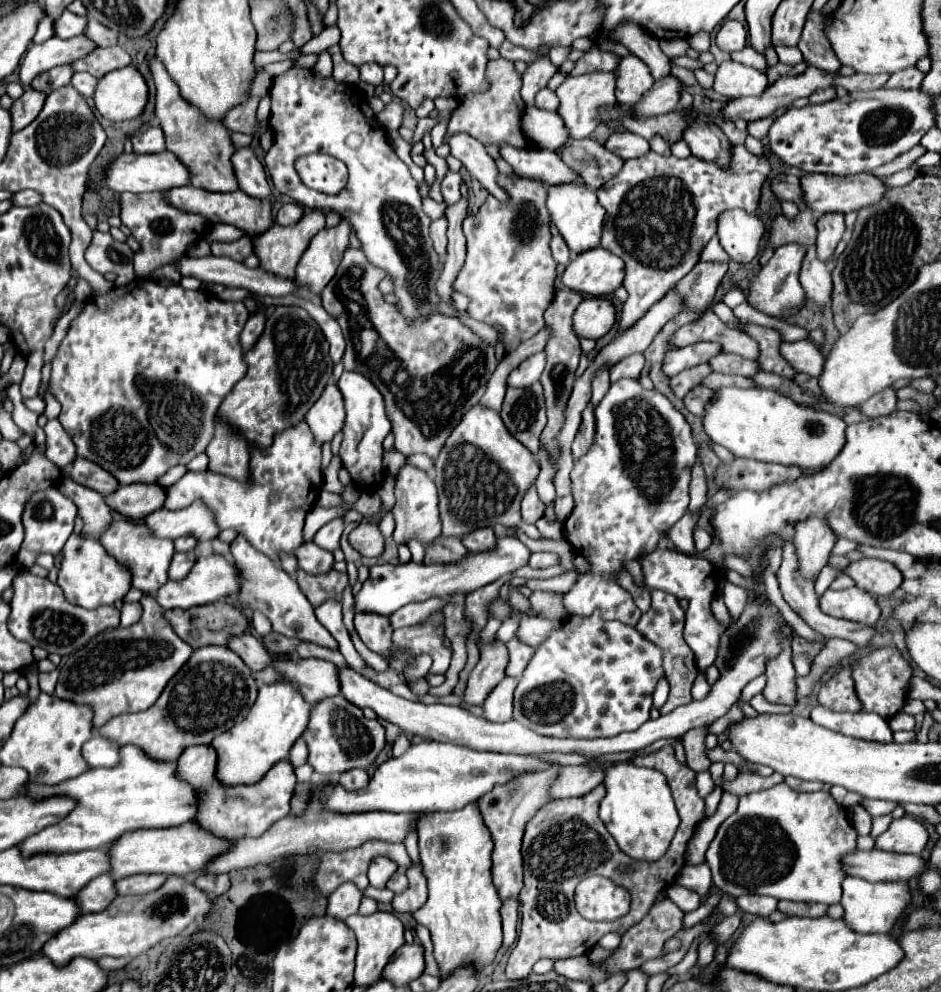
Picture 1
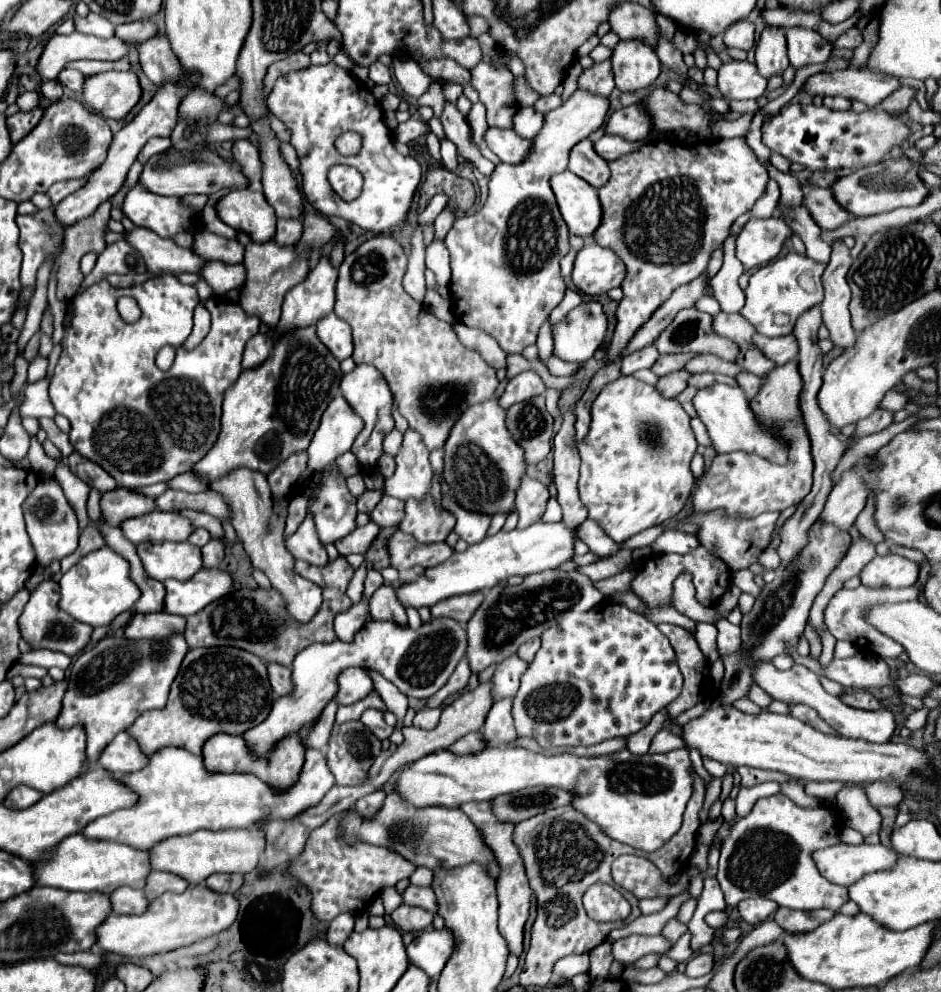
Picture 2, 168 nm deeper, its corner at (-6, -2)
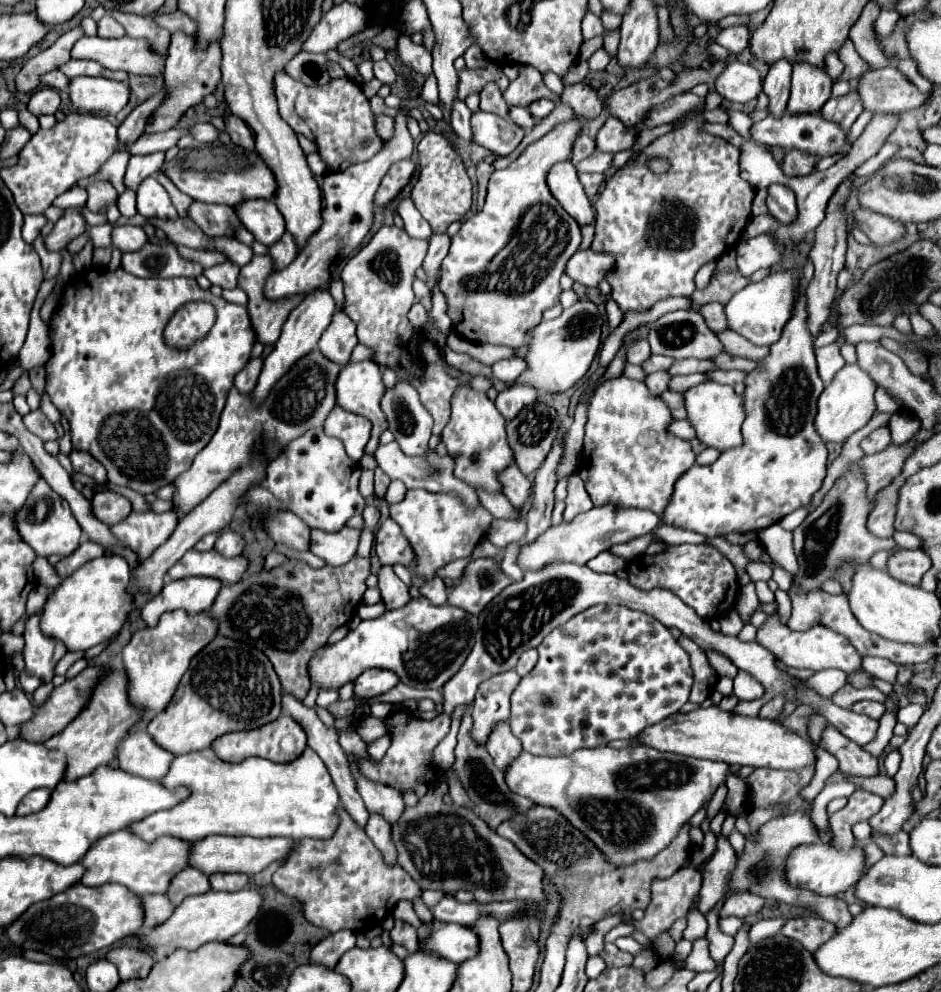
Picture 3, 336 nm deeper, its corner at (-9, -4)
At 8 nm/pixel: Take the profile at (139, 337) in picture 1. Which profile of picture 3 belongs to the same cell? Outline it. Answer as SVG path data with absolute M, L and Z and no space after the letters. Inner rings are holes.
M84 270L80 274L76 274L64 288L62 292L62 304L60 310L50 318L50 340L52 340L52 362L48 366L48 396L52 400L52 404L58 410L64 410L64 416L68 420L70 426L70 434L72 434L72 446L76 450L84 450L90 452L108 472L108 480L112 484L118 486L128 486L140 494L150 494L150 492L158 492L162 486L172 484L182 472L186 472L192 466L194 456L208 446L208 442L212 440L214 432L218 430L218 420L222 414L222 408L226 404L226 396L228 390L234 384L236 374L246 366L246 362L250 360L252 354L252 346L256 342L256 332L252 328L252 322L248 318L248 312L244 306L238 304L230 304L224 298L212 296L208 290L200 290L194 278L166 278L166 280L158 280L158 278L134 278L132 274L126 274L124 270L116 270L116 272L106 272L106 270ZM186 302L210 302L216 308L216 322L212 326L212 330L198 340L196 344L192 344L190 348L182 350L182 348L172 348L164 342L164 328L170 322L172 314L176 314L176 310L180 306L184 306Z

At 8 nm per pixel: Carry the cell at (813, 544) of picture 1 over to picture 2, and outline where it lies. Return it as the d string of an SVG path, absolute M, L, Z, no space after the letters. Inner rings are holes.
M849 468L841 474L841 480L833 486L825 510L821 514L821 520L833 522L837 528L847 532L849 526L859 516L859 512L865 508L865 500L867 500L865 480L861 480L861 474L855 468Z

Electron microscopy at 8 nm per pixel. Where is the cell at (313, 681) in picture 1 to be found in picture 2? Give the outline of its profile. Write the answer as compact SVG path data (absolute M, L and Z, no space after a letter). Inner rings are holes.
M347 668L339 676L339 692L335 698L339 700L341 706L345 706L355 704L357 700L369 696L369 692L373 692L373 680L369 672L363 668Z

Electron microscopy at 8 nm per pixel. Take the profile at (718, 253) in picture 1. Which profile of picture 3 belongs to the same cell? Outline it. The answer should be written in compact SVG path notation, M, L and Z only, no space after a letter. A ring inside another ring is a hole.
M708 262L706 266L702 266L702 268L698 270L698 274L696 274L696 288L708 286L708 282L710 282L714 270L716 270L716 262Z

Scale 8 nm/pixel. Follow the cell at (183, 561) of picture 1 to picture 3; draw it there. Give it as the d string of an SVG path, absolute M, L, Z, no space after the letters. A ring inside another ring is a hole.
M230 530L222 532L222 534L218 536L216 544L214 544L214 550L220 552L222 556L226 556L226 558L240 556L240 554L242 554L242 548L244 548L244 540L242 540L242 536L236 534L236 532L230 532Z

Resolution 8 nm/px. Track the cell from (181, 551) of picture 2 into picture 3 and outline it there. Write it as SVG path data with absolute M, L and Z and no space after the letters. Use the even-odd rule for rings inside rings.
M192 548L168 570L168 576L172 580L186 578L186 576L210 576L210 578L218 578L222 582L234 584L244 576L246 566L248 566L248 560L244 556L224 558L216 554L216 550L198 552Z

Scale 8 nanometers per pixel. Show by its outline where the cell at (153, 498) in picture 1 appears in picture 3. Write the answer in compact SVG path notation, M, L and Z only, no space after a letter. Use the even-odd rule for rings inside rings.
M108 490L108 492L96 492L94 494L92 510L94 510L96 518L100 518L104 524L114 526L114 524L126 520L126 516L132 512L132 504L122 494Z

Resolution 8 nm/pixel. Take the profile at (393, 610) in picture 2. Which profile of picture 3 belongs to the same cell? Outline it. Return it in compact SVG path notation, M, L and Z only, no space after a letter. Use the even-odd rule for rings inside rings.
M382 566L378 572L378 588L382 594L382 602L386 606L386 610L398 610L402 606L408 604L410 592L408 586L392 572L390 566Z

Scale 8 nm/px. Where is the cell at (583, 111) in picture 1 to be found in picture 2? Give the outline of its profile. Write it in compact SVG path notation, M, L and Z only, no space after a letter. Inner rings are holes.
M577 90L567 102L551 110L545 116L545 124L537 138L533 138L533 150L517 164L497 164L489 180L489 196L485 206L473 214L455 220L453 228L445 236L445 246L451 254L451 302L459 322L471 328L489 332L507 354L519 354L523 348L535 344L537 332L551 310L563 300L565 282L559 272L559 260L569 252L569 228L559 214L555 194L549 186L549 178L567 170L569 150L593 130L601 128L609 110L609 100L591 92Z

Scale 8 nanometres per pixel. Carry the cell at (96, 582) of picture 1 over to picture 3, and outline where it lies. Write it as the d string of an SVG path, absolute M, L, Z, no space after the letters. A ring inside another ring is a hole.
M100 556L80 566L80 570L62 580L48 596L42 608L40 628L46 636L62 640L68 650L88 650L118 634L132 610L130 570L126 560L120 556Z

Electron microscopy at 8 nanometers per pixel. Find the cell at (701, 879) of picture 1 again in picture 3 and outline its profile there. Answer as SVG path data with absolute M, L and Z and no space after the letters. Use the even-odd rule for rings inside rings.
M706 936L694 940L694 948L690 952L690 956L686 958L686 968L694 970L694 972L706 972L706 970L714 970L716 962L710 958L710 950L708 950L710 942Z

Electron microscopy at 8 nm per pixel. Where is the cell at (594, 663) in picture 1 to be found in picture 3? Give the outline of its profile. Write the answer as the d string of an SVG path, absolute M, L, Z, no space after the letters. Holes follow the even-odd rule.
M592 606L576 614L542 640L538 654L538 664L512 694L510 716L512 732L522 740L524 750L536 756L566 756L578 748L598 748L618 738L630 740L688 702L692 686L688 654L662 622L626 606Z

